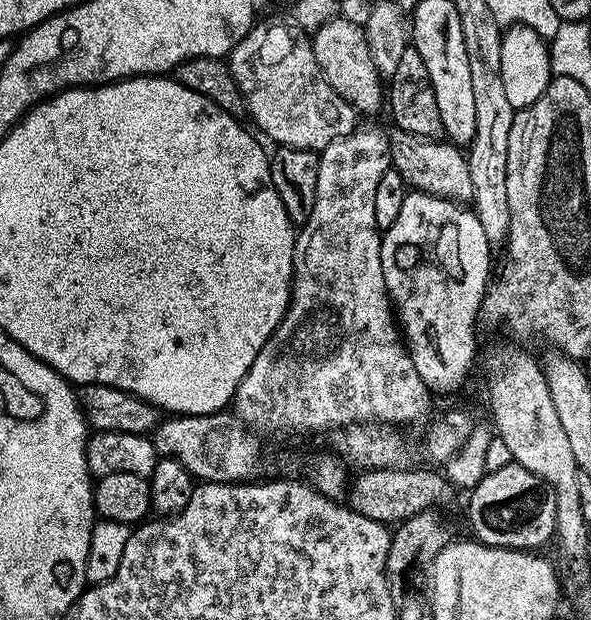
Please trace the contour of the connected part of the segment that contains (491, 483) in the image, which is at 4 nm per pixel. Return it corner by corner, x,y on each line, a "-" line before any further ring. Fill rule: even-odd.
505,461
501,467
494,467
469,494
472,496
468,499
468,523
476,534
473,536
487,547
510,547
514,551
540,549
556,533
554,493
548,484
522,465

